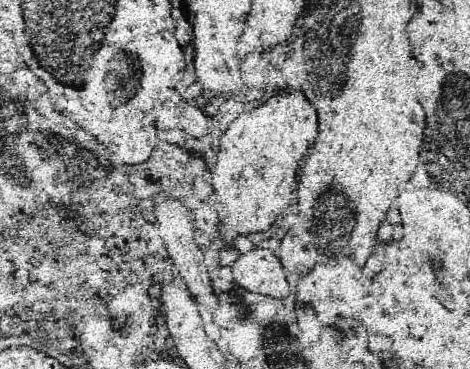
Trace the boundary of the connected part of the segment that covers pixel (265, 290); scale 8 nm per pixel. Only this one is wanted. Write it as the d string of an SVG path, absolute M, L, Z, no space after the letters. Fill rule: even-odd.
M268 248L242 252L232 266L232 278L238 286L270 298L282 298L288 292L280 258Z

